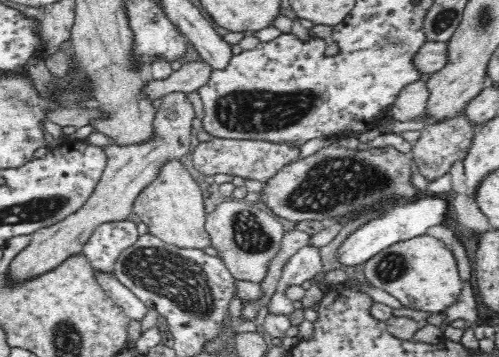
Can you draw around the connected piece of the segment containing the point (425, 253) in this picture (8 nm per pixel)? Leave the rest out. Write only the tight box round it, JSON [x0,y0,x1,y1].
[364,234,462,314]

